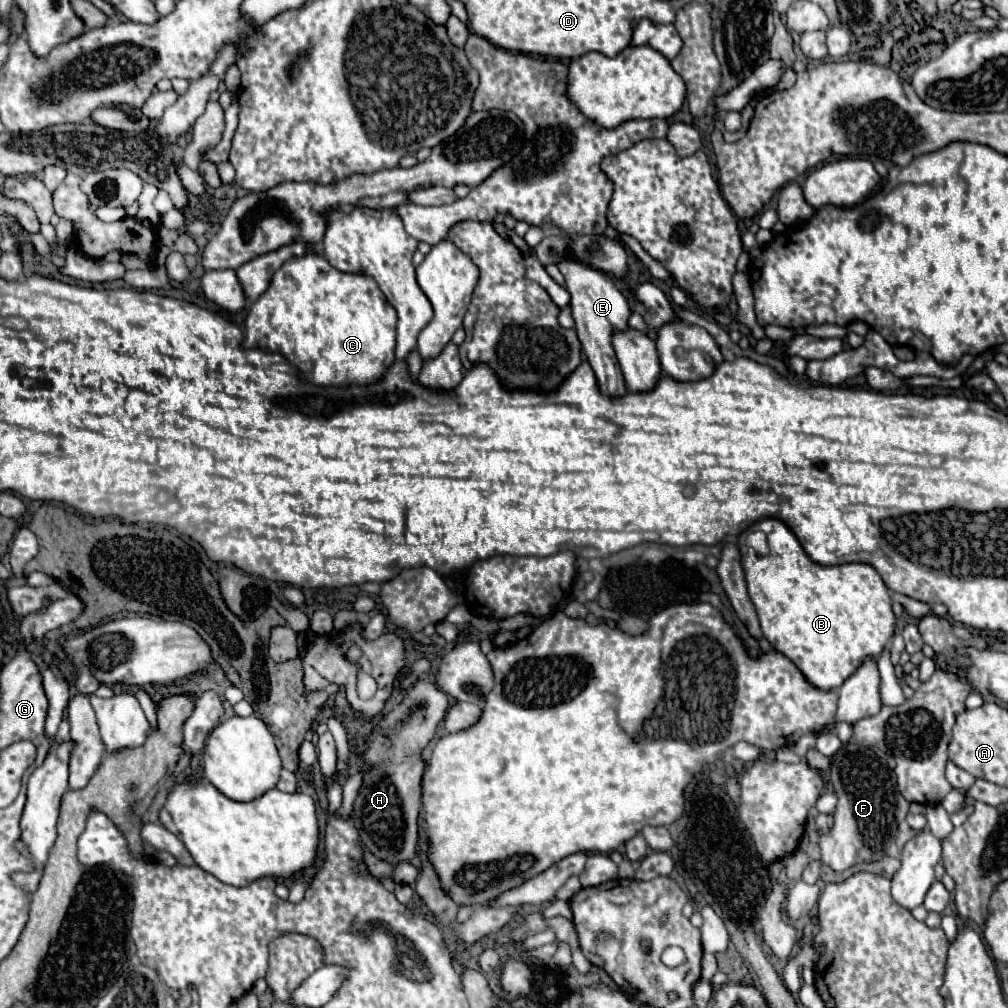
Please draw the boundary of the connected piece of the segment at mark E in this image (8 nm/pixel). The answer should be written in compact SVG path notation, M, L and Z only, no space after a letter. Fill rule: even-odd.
M567 255L563 261L557 263L557 267L565 277L567 291L571 293L571 309L573 309L573 319L575 319L575 331L579 335L579 341L581 341L583 351L587 355L587 361L595 371L595 377L601 385L601 391L609 393L611 397L617 397L617 395L625 393L625 379L623 379L619 361L615 357L615 351L613 351L613 345L611 345L611 335L617 329L627 329L627 319L631 315L627 299L615 287L611 275L577 261L573 255Z

